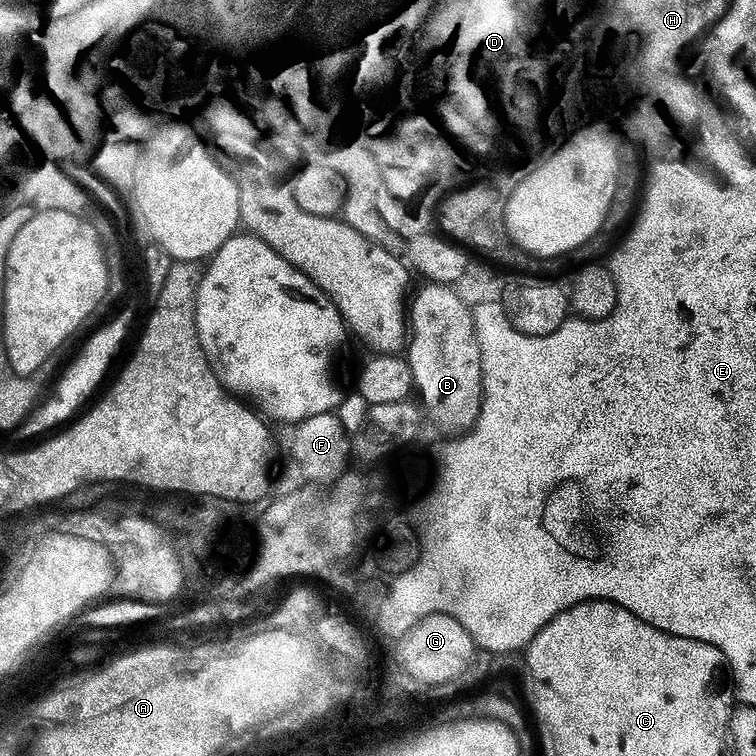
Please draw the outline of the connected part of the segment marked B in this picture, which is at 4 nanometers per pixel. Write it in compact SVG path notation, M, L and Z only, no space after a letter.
M429 283L422 286L408 302L404 357L410 366L413 387L420 394L418 400L427 423L444 438L458 438L472 428L481 408L480 355L473 334L472 313L453 287Z

